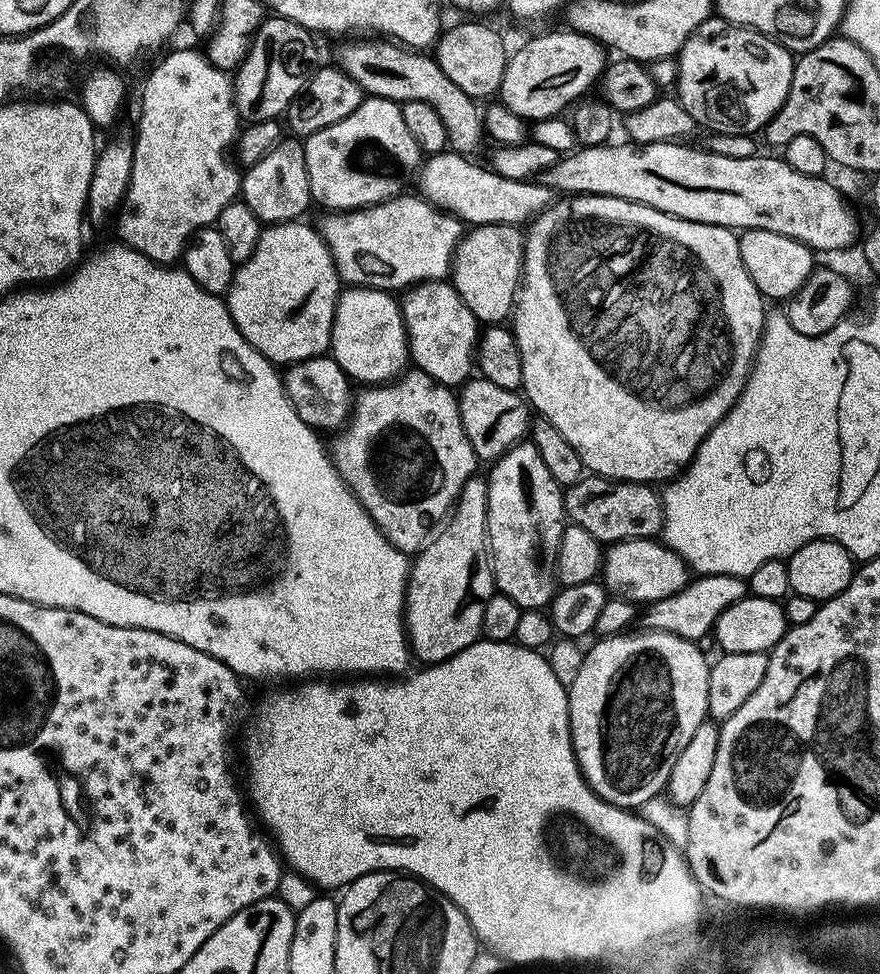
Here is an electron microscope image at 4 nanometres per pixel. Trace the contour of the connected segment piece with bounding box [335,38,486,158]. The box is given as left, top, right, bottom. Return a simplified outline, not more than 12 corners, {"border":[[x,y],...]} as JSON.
{"border":[[352,38],[335,63],[369,97],[436,111],[475,157],[482,108],[431,55]]}

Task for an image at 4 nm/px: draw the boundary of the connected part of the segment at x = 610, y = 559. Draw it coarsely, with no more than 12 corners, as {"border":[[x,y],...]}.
{"border":[[659,539],[604,553],[602,584],[651,606],[686,590],[687,562]]}

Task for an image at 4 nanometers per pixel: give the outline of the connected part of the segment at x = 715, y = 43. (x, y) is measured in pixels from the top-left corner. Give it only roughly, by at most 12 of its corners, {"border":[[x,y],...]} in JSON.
{"border":[[713,18],[680,51],[697,125],[767,129],[797,57]]}

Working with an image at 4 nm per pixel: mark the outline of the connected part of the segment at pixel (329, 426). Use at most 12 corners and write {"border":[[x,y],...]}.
{"border":[[331,355],[282,379],[298,418],[335,434],[352,419],[354,384]]}

